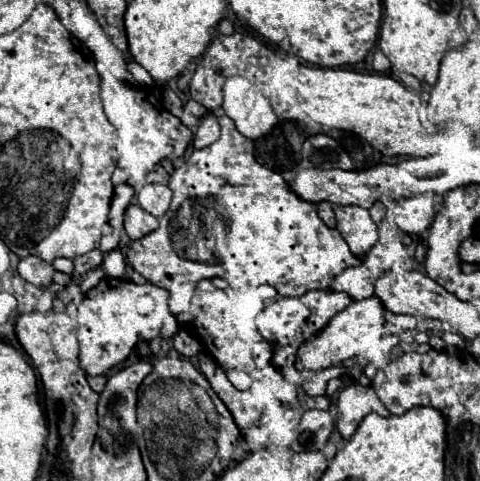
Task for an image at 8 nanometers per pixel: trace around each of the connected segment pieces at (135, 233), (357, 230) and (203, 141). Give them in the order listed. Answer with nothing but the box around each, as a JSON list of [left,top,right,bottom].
[[125,202,157,240],[333,206,377,256],[193,114,219,148]]

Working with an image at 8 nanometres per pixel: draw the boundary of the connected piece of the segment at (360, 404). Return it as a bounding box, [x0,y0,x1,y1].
[335,384,389,438]

